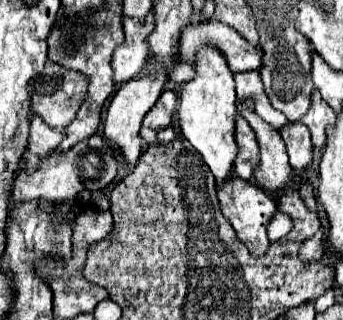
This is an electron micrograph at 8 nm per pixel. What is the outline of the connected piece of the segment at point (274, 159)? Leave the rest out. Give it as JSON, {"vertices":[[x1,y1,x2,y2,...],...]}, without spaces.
{"vertices":[[239,105,239,113,253,127,259,147,261,147,261,163,255,171,255,183,267,193,271,193,273,197,277,197,283,191,283,187,287,187,293,173,287,151,285,151,285,143,279,131,271,127,267,121,263,121,257,113,245,111,241,109,241,105]]}

